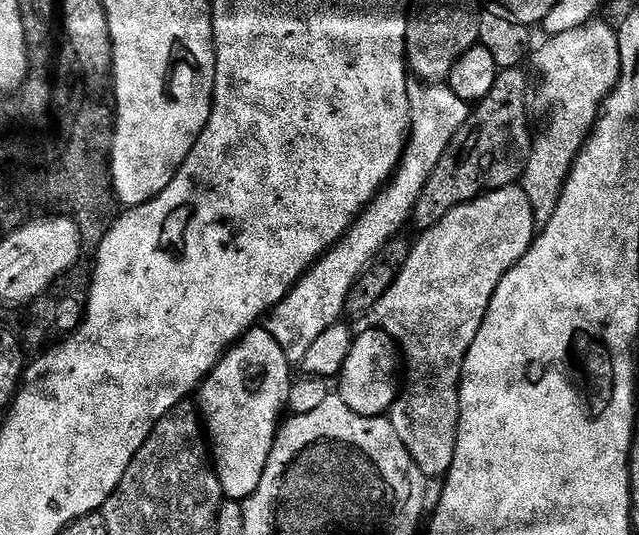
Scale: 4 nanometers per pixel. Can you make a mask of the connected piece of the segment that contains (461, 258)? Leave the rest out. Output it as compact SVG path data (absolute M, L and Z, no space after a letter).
M515 184L499 190L490 190L479 198L473 198L468 204L452 208L452 212L448 212L448 216L444 216L444 220L440 220L430 230L421 231L417 236L419 237L418 243L415 241L411 245L408 264L404 264L404 268L400 268L400 276L396 276L396 280L388 288L388 292L384 292L384 296L380 296L380 300L373 308L372 319L374 318L373 325L377 329L383 330L388 336L394 338L400 347L401 357L404 359L404 385L401 387L398 399L394 401L393 408L388 411L392 428L396 428L396 436L400 436L400 444L404 444L404 448L408 448L408 456L412 456L416 468L420 468L423 476L428 480L434 480L434 478L442 480L452 468L452 456L456 456L456 432L460 420L460 384L462 383L464 360L468 356L468 348L472 348L472 340L476 340L476 332L480 332L480 324L484 324L488 304L492 300L500 280L504 280L506 273L525 256L528 248L534 243L536 227L532 204L529 203L521 185Z

